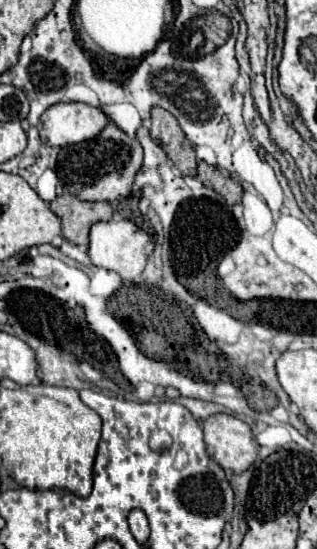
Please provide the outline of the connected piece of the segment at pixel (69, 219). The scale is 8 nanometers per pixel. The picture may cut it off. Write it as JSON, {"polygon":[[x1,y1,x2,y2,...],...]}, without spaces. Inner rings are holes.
{"polygon":[[68,193,56,197,50,209,62,219,62,235,76,245,86,245,90,227,98,221,110,221,114,215,108,201,82,201]]}

